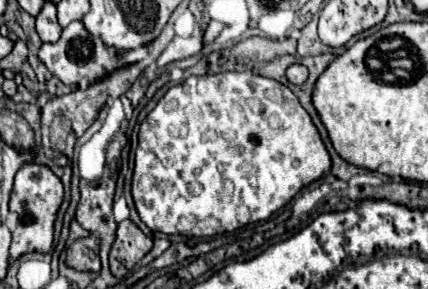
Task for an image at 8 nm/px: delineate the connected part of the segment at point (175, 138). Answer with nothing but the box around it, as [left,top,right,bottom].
[132,71,330,237]

